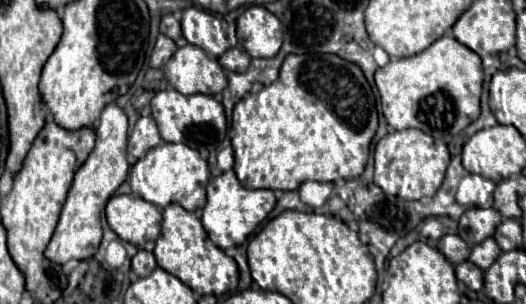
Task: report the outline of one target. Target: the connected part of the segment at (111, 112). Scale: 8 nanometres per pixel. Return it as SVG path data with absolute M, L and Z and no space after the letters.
M117 104L105 106L99 118L99 128L95 128L95 148L85 160L85 164L77 170L73 186L69 190L69 196L65 200L59 224L55 228L55 234L45 250L45 256L51 262L65 264L71 258L83 260L91 258L99 244L101 244L103 229L101 226L101 215L105 210L107 200L115 194L115 190L125 182L129 164L125 160L125 148L127 148L127 116Z

